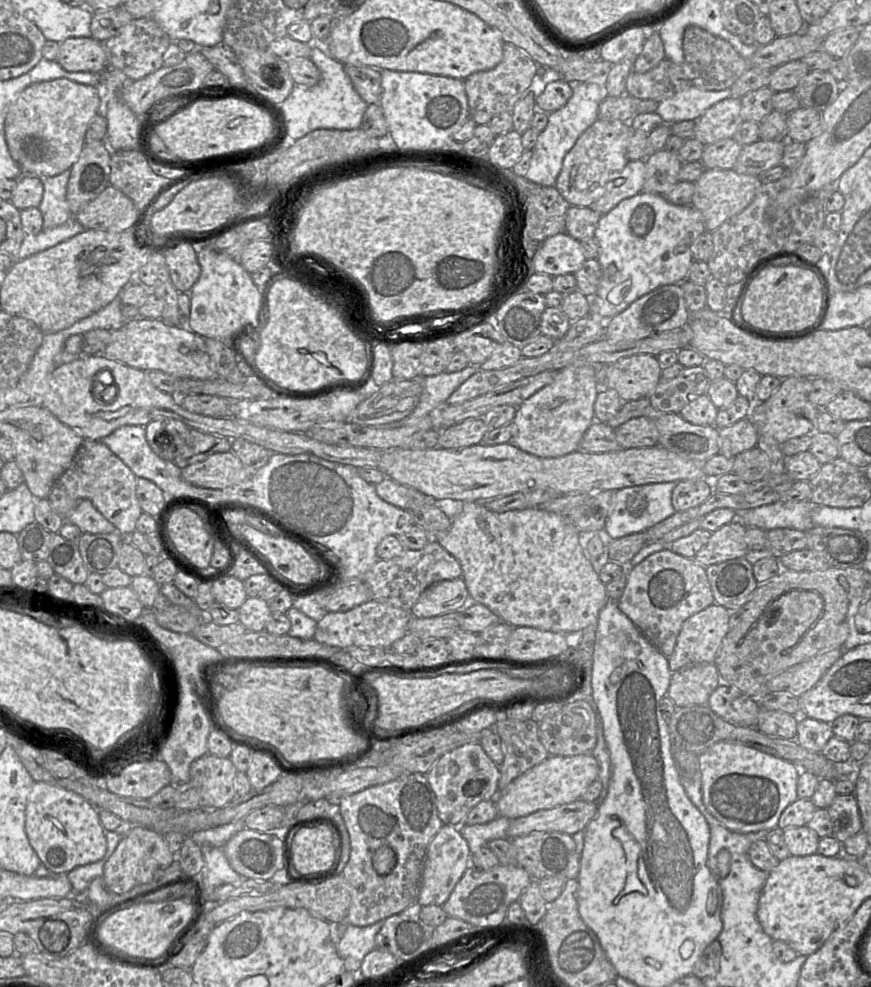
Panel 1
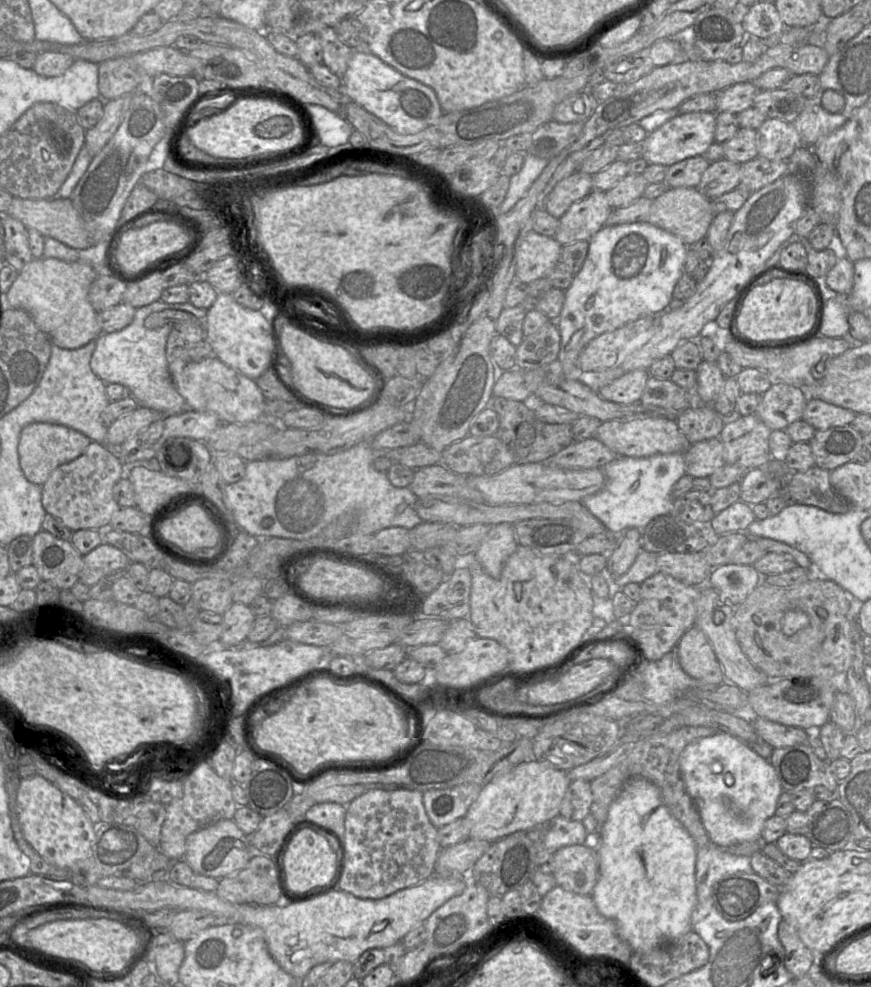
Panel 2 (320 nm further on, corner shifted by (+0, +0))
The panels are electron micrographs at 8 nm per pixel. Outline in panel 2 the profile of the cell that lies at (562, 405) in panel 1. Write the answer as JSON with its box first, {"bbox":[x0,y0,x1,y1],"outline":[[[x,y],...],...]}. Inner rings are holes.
{"bbox":[552,221,688,380],"outline":[[[646,221],[604,226],[590,240],[587,257],[572,284],[565,290],[565,302],[557,320],[552,321],[560,332],[561,345],[556,368],[570,380],[585,374],[578,367],[578,357],[595,337],[612,332],[641,317],[658,316],[668,309],[674,287],[684,273],[688,246],[674,234]]]}

